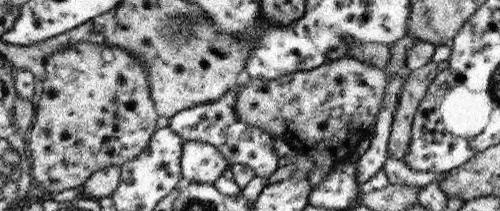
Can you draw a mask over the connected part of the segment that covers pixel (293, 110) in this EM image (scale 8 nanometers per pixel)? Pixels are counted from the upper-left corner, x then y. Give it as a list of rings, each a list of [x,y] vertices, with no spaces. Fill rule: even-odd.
[[[350,55],[320,66],[311,71],[300,71],[271,81],[250,79],[244,75],[241,82],[237,83],[236,92],[236,111],[240,121],[248,123],[250,129],[260,127],[273,138],[287,141],[292,149],[314,161],[314,170],[308,173],[308,181],[312,188],[316,187],[336,165],[352,159],[358,144],[371,133],[372,123],[377,119],[387,89],[387,75],[383,70],[373,67],[370,63],[358,61]]]

